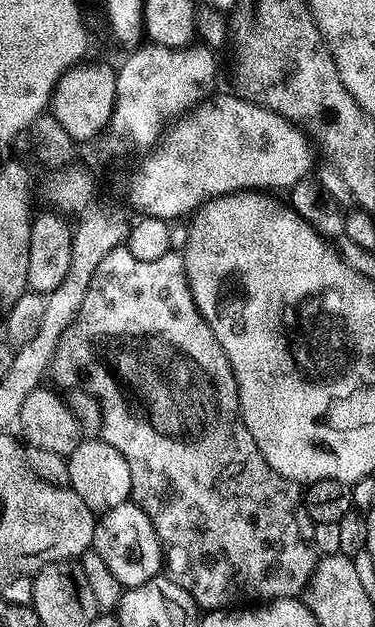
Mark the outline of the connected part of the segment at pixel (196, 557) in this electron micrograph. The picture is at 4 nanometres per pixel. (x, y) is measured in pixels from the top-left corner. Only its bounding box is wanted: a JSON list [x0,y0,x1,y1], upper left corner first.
[51,246,315,611]

